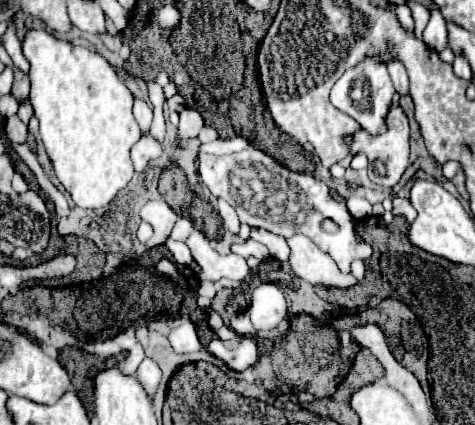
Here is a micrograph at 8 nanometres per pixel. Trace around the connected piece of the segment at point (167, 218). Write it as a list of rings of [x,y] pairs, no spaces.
[[[157,199],[157,201],[149,201],[143,205],[141,209],[141,219],[151,223],[155,229],[155,239],[147,243],[147,247],[155,247],[165,243],[165,239],[169,237],[175,221],[177,221],[177,213],[167,205],[167,201]]]

